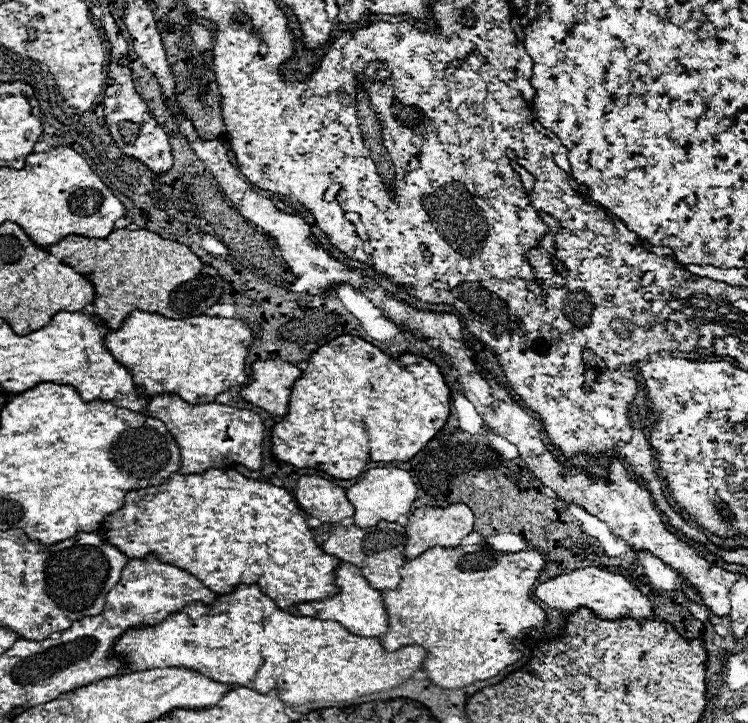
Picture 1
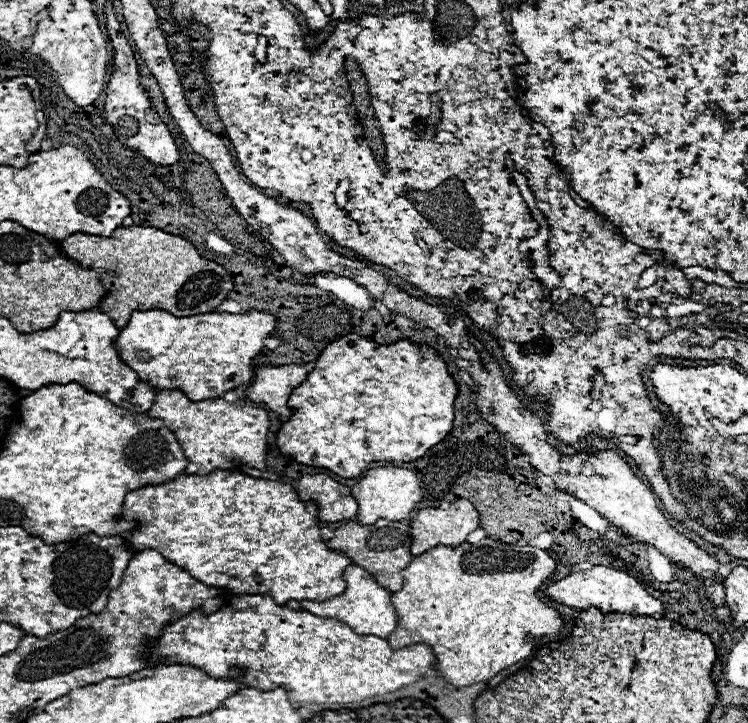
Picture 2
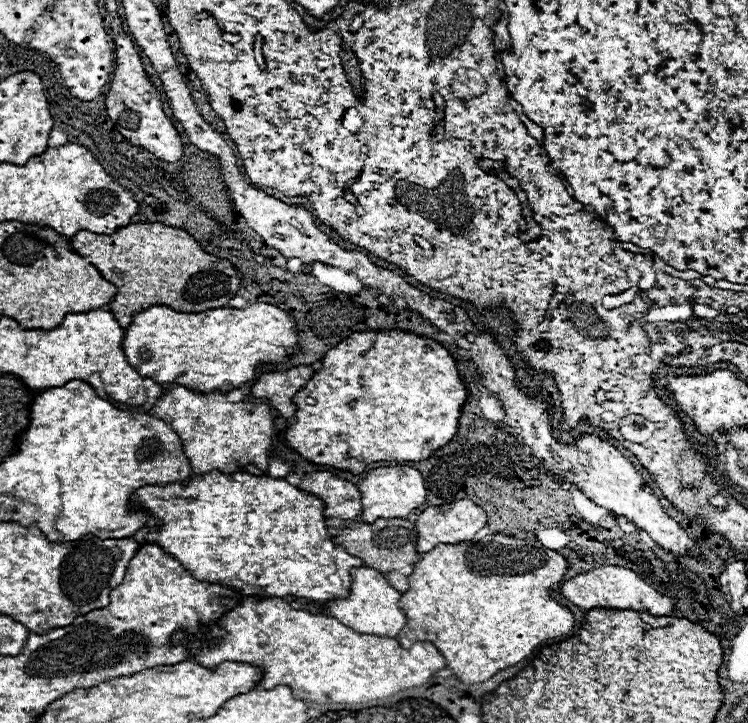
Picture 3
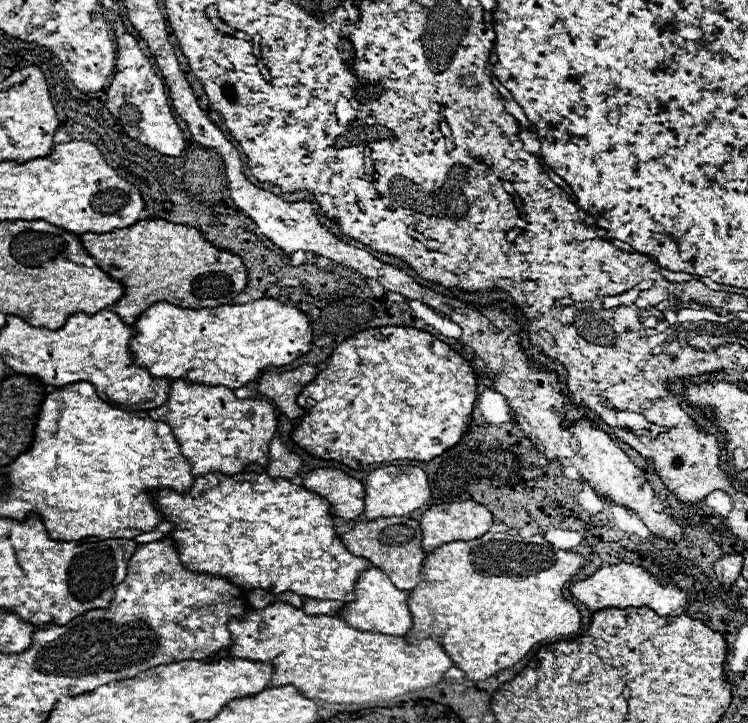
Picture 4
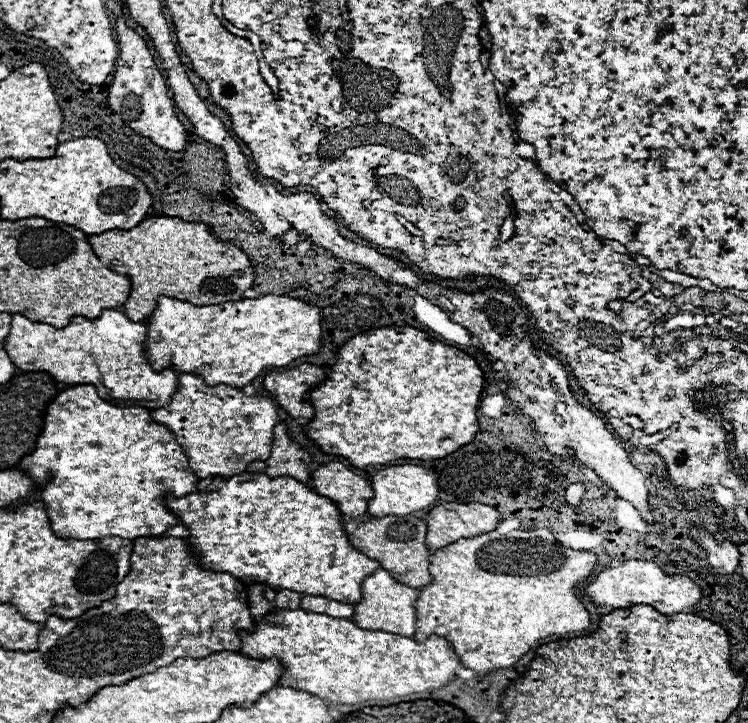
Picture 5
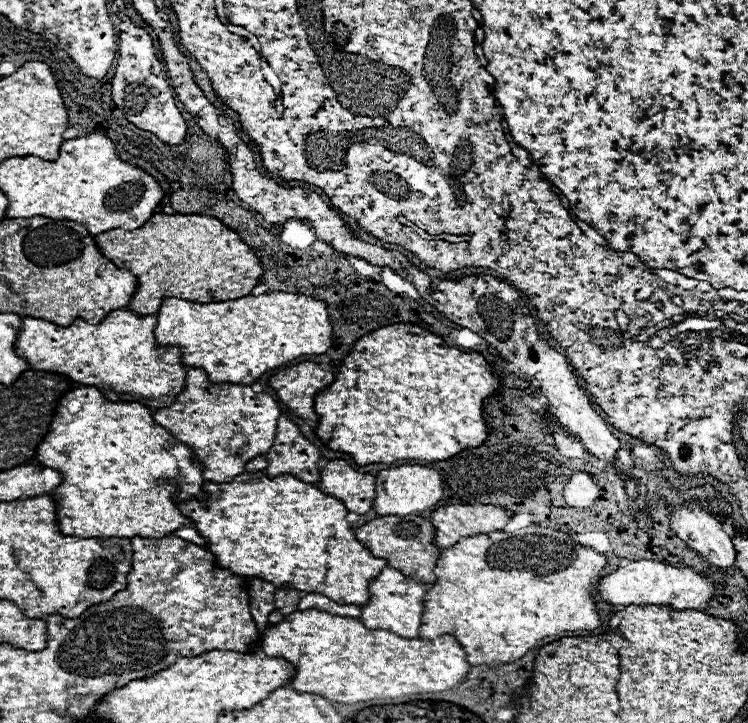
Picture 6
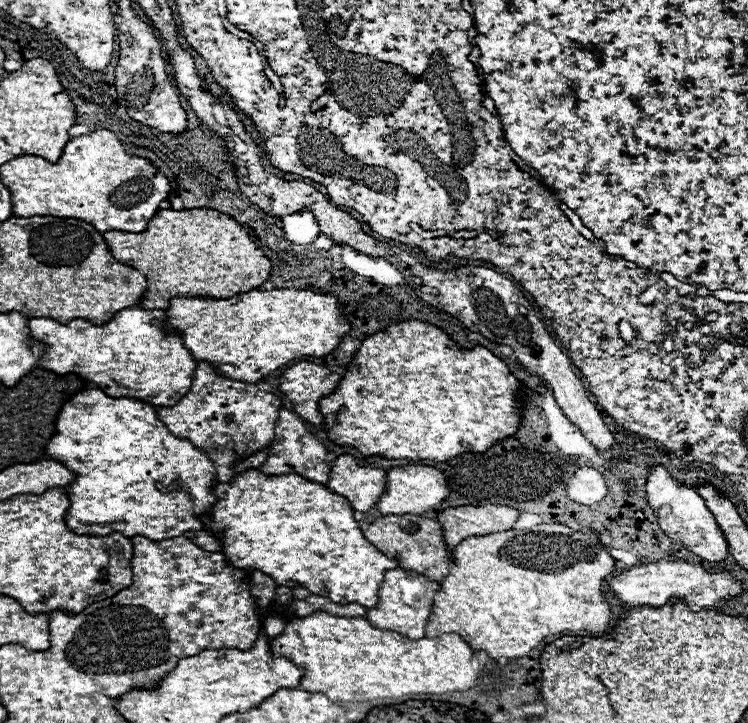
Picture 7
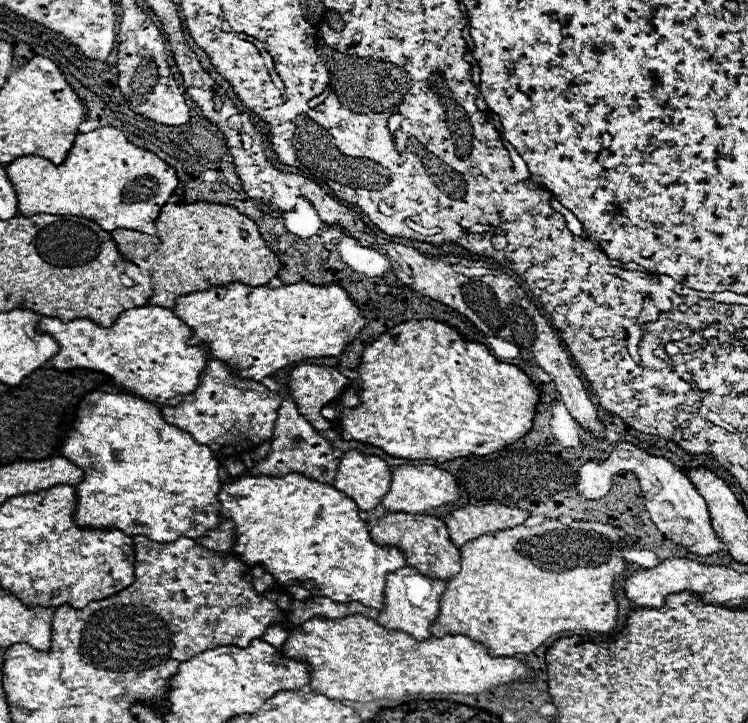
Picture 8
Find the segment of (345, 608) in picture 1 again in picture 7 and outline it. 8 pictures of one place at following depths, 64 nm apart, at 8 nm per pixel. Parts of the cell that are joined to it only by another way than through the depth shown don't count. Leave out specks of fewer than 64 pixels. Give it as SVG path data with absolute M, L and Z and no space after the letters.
M402 568L386 570L384 580L378 590L378 604L374 608L368 608L366 618L374 628L380 630L394 630L410 640L424 638L424 626L432 608L432 596L438 590L436 582L428 582L422 574L404 572Z

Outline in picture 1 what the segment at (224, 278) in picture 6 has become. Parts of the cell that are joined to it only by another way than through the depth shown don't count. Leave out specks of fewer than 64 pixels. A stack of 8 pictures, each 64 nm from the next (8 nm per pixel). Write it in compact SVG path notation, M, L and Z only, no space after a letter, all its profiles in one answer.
M124 230L110 232L104 240L66 236L64 240L46 248L54 258L84 274L94 286L92 316L104 320L112 330L120 328L124 318L134 310L156 312L166 318L190 318L218 302L224 280L220 274L202 264L188 246L164 240L150 230Z

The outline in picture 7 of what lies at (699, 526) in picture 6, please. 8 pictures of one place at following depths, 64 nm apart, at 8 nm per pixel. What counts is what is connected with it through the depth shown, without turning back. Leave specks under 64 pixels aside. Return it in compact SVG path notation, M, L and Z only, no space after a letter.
M656 466L652 470L652 474L648 476L648 496L646 496L648 504L654 508L656 516L658 516L658 524L660 528L676 542L684 544L690 552L698 554L704 560L710 562L722 562L728 558L728 542L726 542L726 534L720 530L718 522L714 520L714 516L710 514L710 510L706 508L704 500L698 496L698 492L690 490L690 488L682 488L664 466Z

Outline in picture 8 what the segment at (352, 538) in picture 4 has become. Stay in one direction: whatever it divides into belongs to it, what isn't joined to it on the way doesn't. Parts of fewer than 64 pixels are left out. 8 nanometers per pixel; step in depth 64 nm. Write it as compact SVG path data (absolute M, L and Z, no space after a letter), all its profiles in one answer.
M386 514L384 518L380 518L370 528L370 538L378 546L394 546L394 548L398 548L404 554L408 566L420 570L420 574L424 574L428 578L446 580L446 578L450 578L450 576L460 572L458 570L460 568L458 548L450 542L446 524L440 518L424 516L424 514L416 514L416 516Z

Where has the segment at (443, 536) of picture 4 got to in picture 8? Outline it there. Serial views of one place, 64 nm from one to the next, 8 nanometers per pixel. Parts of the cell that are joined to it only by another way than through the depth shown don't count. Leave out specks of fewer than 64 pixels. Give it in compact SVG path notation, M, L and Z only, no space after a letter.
M502 504L486 506L462 506L444 516L450 540L454 546L462 546L478 536L508 530L520 526L528 518L526 510L508 508Z

